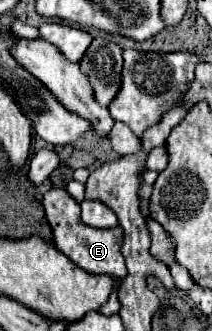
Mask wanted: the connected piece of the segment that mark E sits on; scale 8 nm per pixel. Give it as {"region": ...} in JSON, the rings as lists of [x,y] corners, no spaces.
{"region":[[[51,189],[43,197],[43,207],[45,207],[45,217],[53,229],[53,239],[55,247],[69,257],[77,267],[81,267],[87,273],[95,275],[111,275],[115,279],[125,279],[127,277],[127,267],[125,259],[121,255],[121,245],[123,245],[123,231],[121,227],[113,229],[93,229],[85,225],[79,219],[79,203],[65,191],[65,189]]]}

